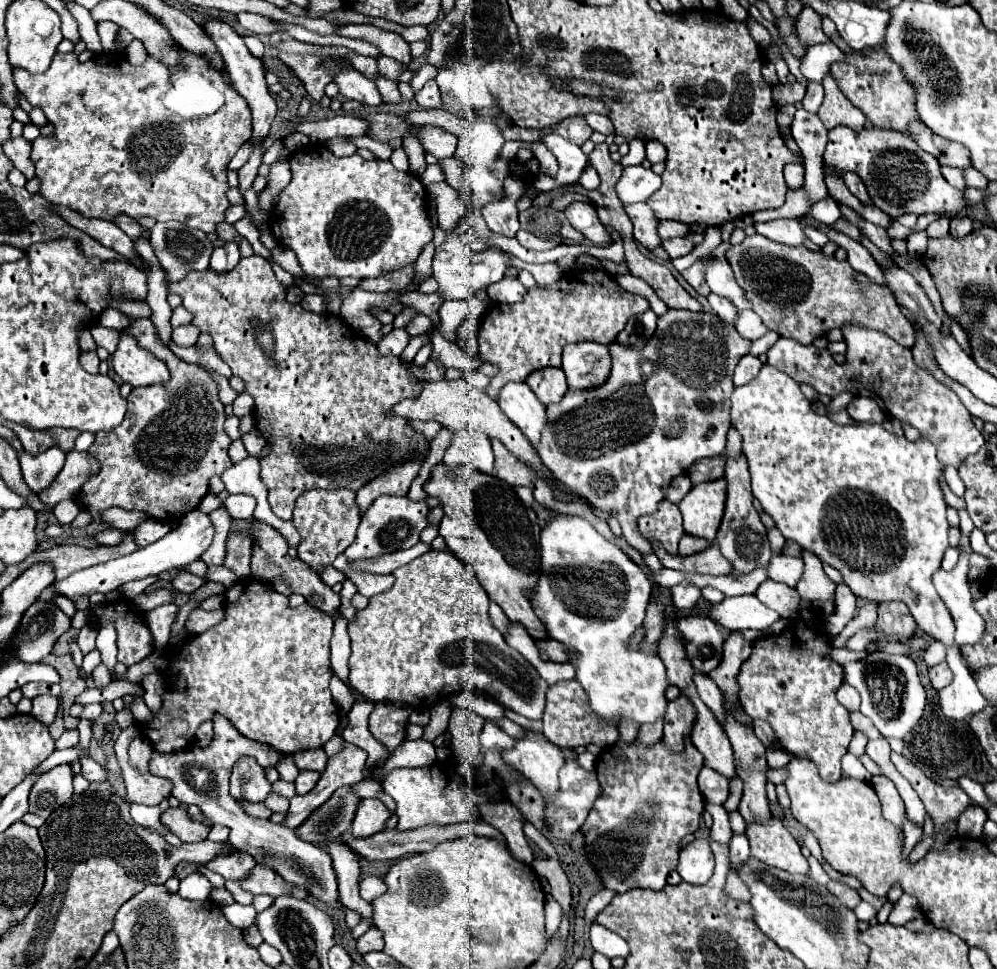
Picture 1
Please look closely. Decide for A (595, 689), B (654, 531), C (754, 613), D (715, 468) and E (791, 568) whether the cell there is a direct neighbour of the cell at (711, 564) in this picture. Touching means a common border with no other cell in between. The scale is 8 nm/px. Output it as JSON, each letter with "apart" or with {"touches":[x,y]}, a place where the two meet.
{"A":{"touches":[696,573]},"B":{"touches":[663,549]},"C":"apart","D":"apart","E":"apart"}

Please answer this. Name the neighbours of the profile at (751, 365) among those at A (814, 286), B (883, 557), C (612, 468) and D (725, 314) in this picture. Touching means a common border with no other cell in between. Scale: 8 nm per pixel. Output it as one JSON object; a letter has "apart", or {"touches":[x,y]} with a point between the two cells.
{"A":"apart","B":{"touches":[752,379]},"C":{"touches":[734,369]},"D":"apart"}

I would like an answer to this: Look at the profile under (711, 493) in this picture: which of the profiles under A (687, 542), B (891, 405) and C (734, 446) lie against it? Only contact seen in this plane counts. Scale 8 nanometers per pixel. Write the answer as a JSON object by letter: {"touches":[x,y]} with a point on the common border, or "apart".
{"A":{"touches":[698,536]},"B":"apart","C":"apart"}

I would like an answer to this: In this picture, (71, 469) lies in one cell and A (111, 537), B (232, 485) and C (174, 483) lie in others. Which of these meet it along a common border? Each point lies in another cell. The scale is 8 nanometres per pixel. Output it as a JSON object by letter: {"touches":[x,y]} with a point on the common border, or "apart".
{"A":"apart","B":"apart","C":{"touches":[91,474]}}

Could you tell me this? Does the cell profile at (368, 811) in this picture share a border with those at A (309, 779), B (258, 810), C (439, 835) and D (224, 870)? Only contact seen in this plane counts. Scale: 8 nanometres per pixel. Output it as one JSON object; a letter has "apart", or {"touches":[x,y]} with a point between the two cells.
{"A":"apart","B":"apart","C":{"touches":[365,836]},"D":"apart"}

